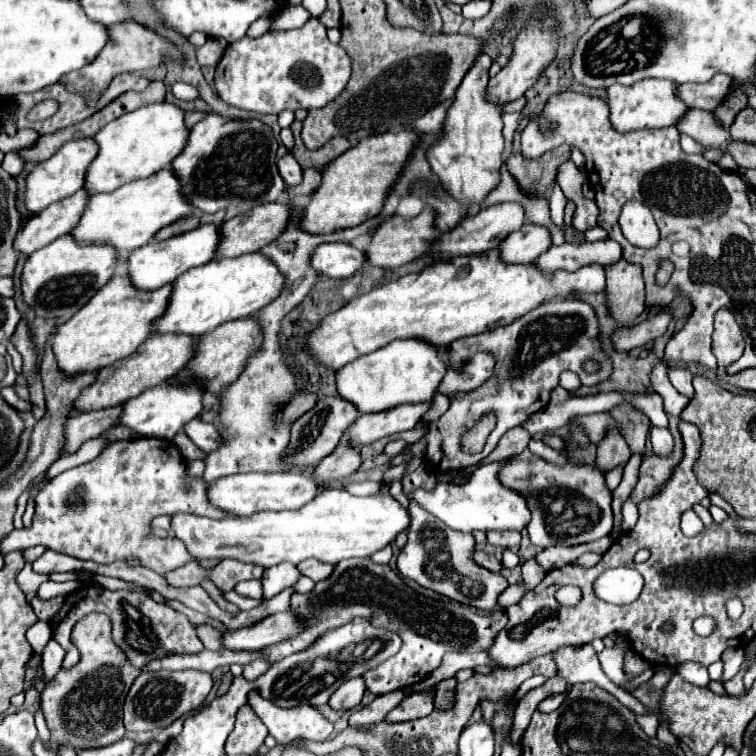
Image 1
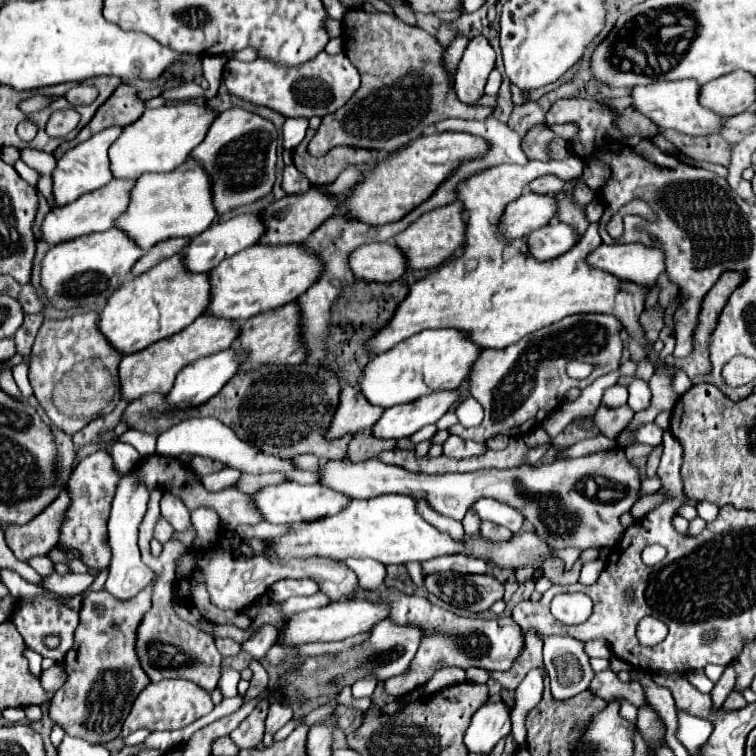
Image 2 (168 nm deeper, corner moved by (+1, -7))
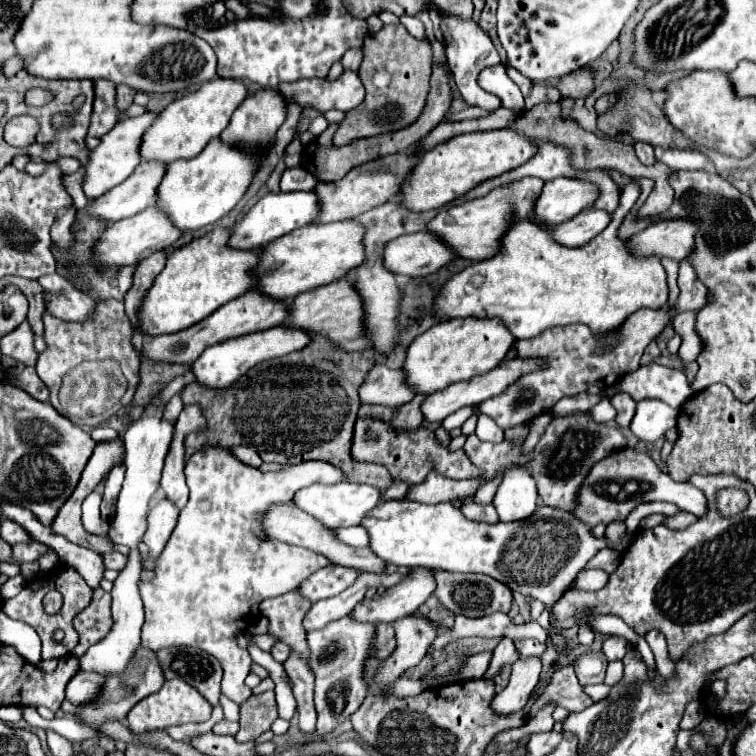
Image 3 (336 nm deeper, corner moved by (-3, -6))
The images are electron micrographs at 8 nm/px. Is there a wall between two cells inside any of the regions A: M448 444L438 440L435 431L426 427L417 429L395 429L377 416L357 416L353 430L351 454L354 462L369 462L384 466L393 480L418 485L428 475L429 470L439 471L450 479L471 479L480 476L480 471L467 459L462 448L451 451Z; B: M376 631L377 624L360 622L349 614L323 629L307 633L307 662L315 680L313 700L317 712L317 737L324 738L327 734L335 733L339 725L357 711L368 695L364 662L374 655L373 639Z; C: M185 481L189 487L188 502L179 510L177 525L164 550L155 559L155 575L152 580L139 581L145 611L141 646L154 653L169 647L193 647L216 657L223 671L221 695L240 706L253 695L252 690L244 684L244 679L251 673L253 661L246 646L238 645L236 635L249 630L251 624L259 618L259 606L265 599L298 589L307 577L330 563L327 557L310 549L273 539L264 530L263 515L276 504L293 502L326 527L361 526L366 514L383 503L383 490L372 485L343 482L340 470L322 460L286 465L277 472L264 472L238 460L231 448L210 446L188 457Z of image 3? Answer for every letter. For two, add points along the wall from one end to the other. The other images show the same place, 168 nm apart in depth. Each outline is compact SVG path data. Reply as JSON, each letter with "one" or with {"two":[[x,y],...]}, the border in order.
{"A":"one","B":"one","C":{"two":[[342,482],[339,481],[333,484],[314,483],[305,486],[293,496],[293,501]]}}

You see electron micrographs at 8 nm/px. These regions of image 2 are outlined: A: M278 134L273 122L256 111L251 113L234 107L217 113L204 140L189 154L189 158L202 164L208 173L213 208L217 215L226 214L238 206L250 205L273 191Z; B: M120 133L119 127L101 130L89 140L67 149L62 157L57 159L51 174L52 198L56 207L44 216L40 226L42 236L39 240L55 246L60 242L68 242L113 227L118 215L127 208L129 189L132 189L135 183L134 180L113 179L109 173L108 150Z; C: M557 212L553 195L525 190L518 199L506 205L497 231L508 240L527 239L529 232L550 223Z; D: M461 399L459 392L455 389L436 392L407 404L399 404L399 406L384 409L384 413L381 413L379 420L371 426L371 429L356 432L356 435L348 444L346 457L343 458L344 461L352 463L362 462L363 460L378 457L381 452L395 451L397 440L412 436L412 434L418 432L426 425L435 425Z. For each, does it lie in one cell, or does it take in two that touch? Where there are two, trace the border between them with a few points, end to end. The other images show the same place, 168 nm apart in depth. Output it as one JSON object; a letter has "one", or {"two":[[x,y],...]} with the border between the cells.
{"A":"one","B":{"two":[[112,179],[104,185],[82,193],[71,202],[56,207]]},"C":"one","D":{"two":[[371,429],[369,433],[374,438],[392,438],[396,441]]}}

